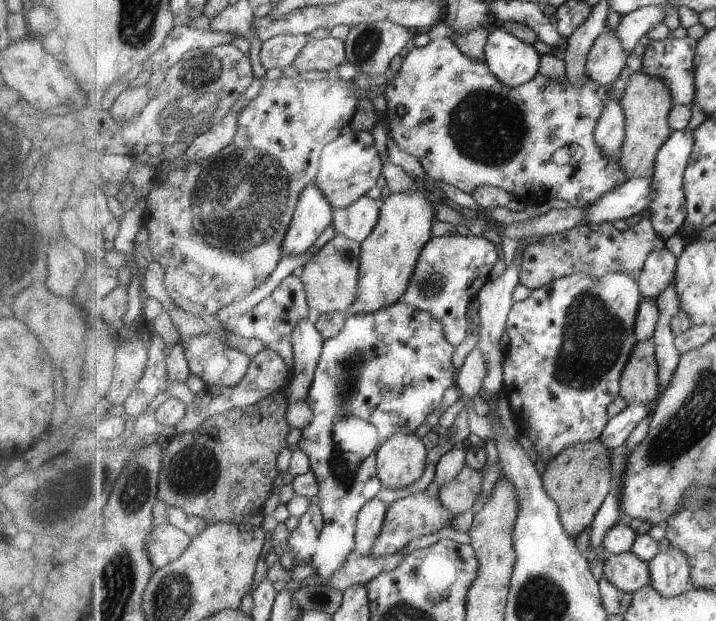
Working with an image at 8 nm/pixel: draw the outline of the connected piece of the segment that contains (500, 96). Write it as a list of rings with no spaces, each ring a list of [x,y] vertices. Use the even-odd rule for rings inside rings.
[[[447,36],[433,39],[424,47],[413,47],[384,88],[387,92],[383,94],[387,94],[389,102],[389,134],[397,142],[396,146],[418,158],[432,180],[451,184],[467,194],[473,194],[481,186],[491,186],[506,190],[525,203],[538,200],[545,204],[561,199],[575,208],[588,208],[629,180],[619,158],[605,154],[597,144],[597,123],[609,102],[610,88],[593,80],[577,86],[567,78],[559,82],[537,75],[528,83],[511,88],[491,72],[485,59],[469,58],[456,41]],[[571,146],[581,146],[580,161],[561,166],[551,160],[557,150]]]

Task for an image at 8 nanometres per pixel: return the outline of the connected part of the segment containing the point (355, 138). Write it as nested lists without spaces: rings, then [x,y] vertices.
[[[350,126],[350,131],[336,138],[324,148],[324,154],[319,158],[319,172],[314,184],[319,186],[333,204],[335,210],[347,208],[365,196],[379,180],[384,171],[383,162],[375,149],[375,138],[371,132],[355,130]]]

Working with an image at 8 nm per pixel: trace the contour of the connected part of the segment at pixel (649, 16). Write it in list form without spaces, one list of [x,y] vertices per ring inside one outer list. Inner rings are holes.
[[[646,6],[624,15],[615,29],[615,34],[622,40],[623,48],[628,54],[633,54],[641,38],[647,35],[656,24],[663,22],[663,18],[665,18],[665,8]]]

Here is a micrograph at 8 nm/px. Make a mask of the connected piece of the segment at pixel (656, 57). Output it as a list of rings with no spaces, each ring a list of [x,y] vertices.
[[[686,35],[684,38],[669,38],[666,41],[653,41],[645,47],[642,69],[657,80],[662,80],[672,92],[674,105],[691,105],[696,100],[696,74],[694,58],[698,42]]]

